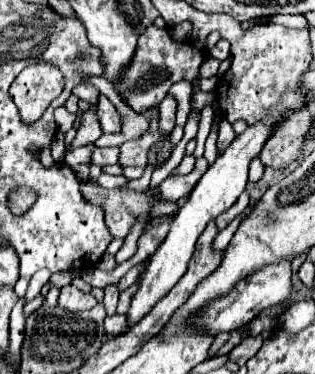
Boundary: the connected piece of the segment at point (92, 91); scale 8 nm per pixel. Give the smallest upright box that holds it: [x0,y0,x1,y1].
[73,84,99,109]

